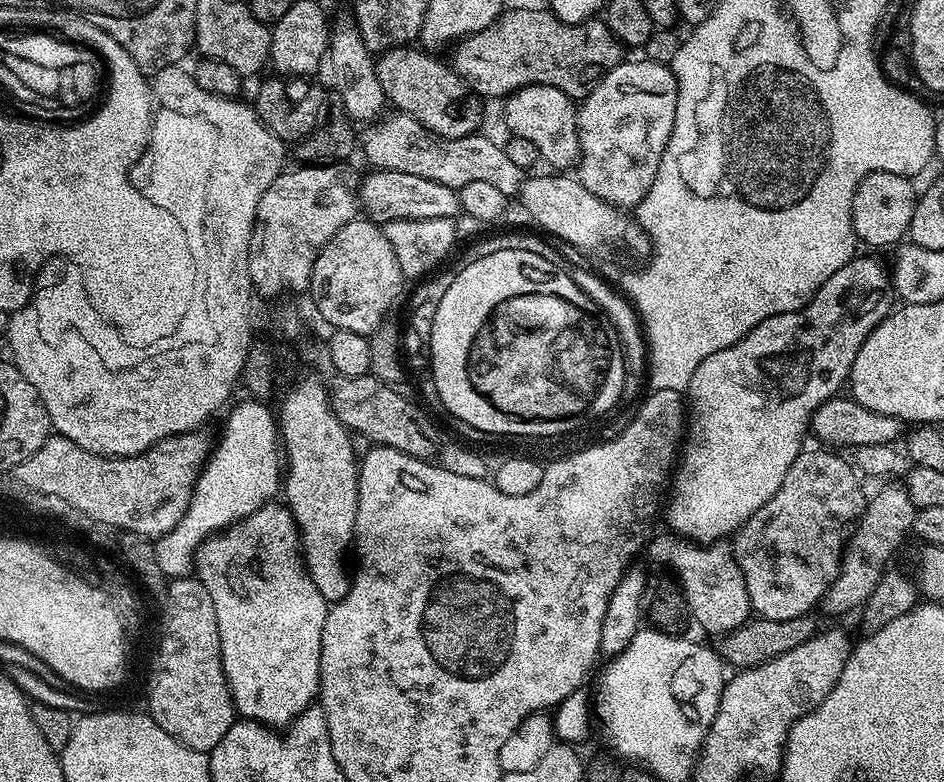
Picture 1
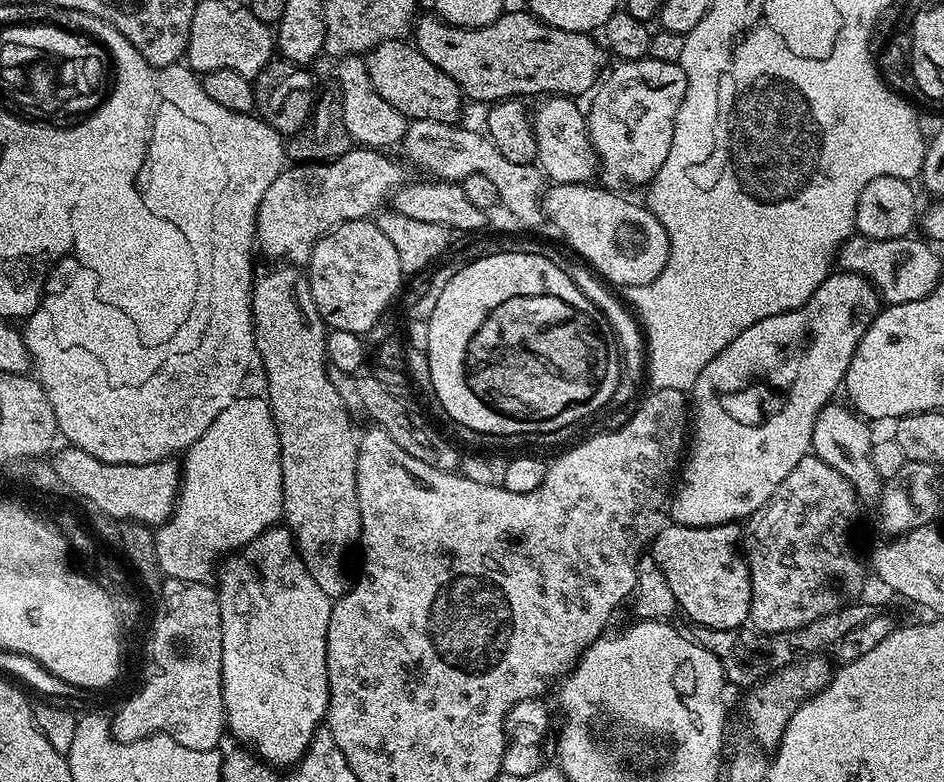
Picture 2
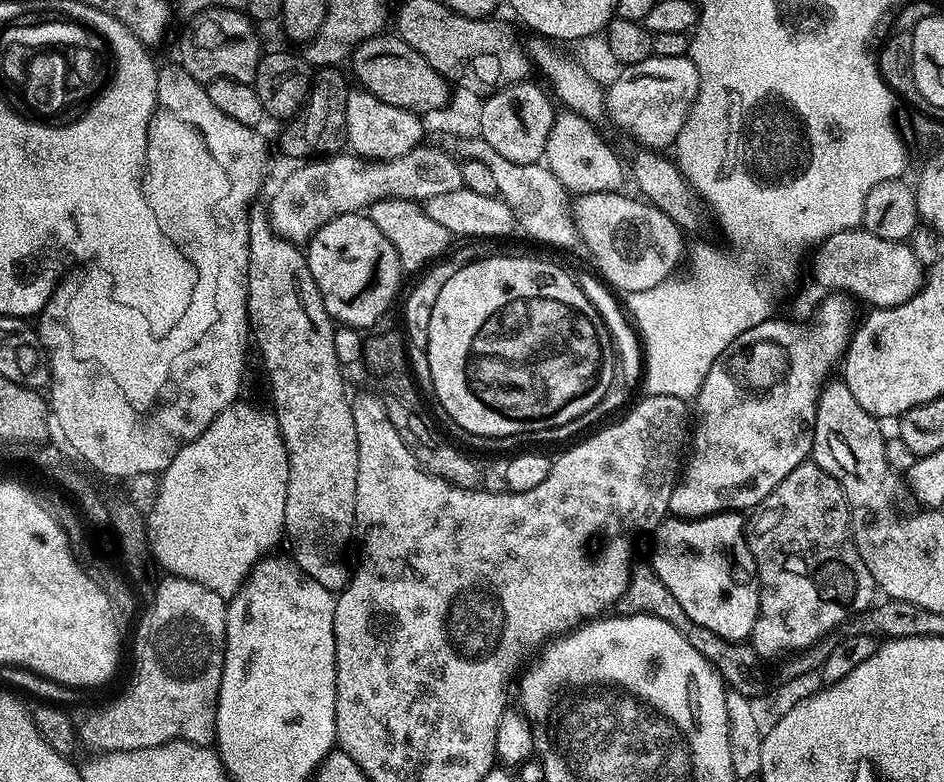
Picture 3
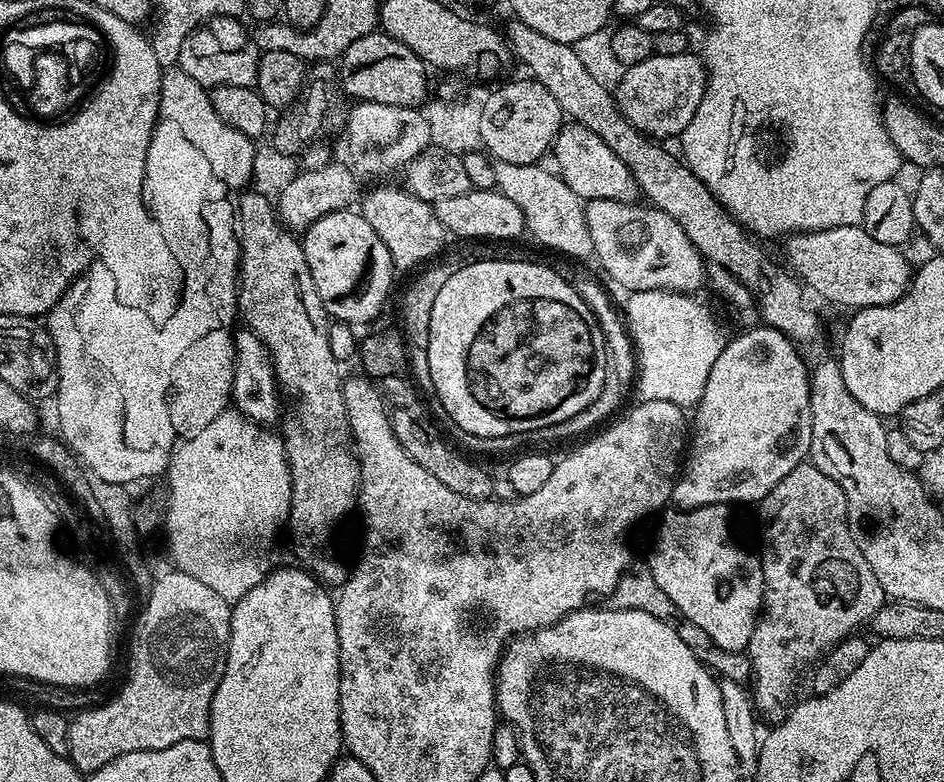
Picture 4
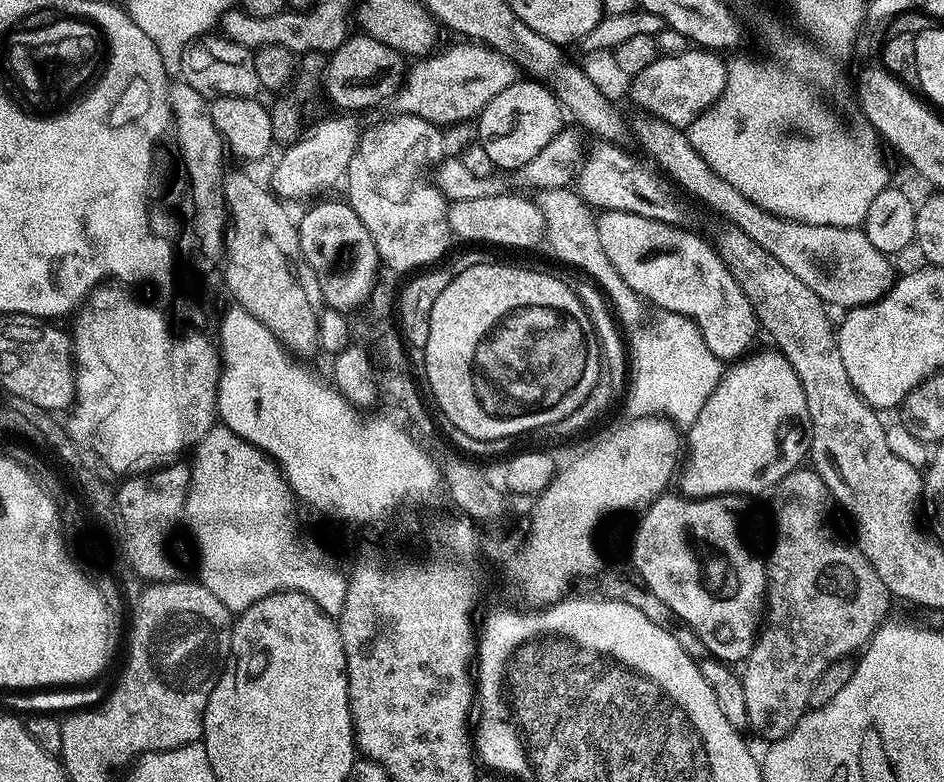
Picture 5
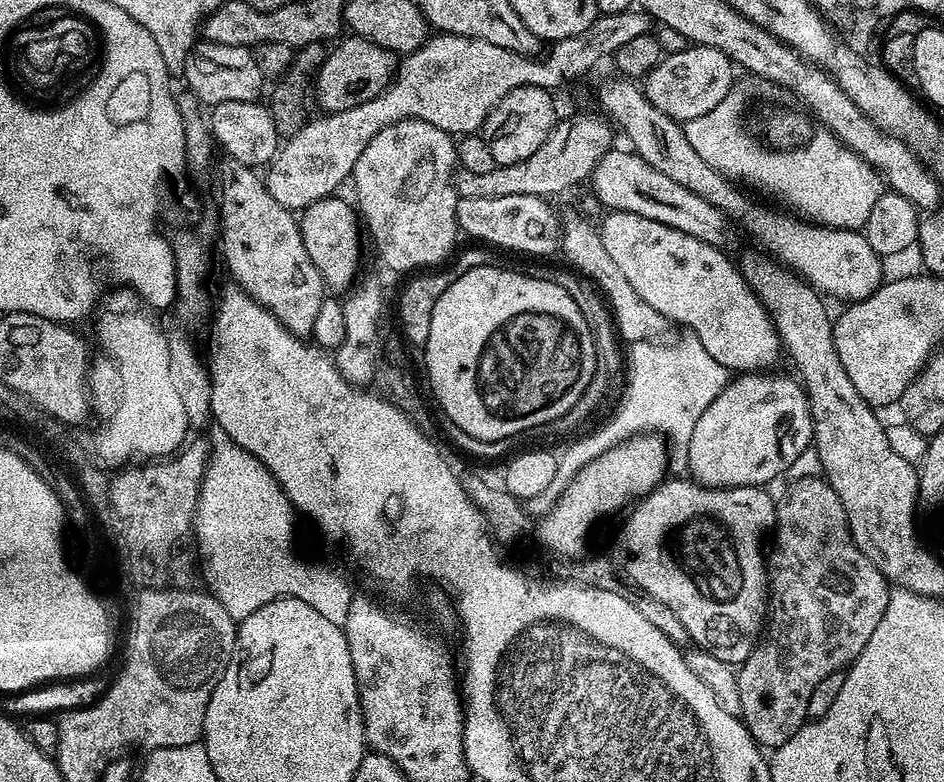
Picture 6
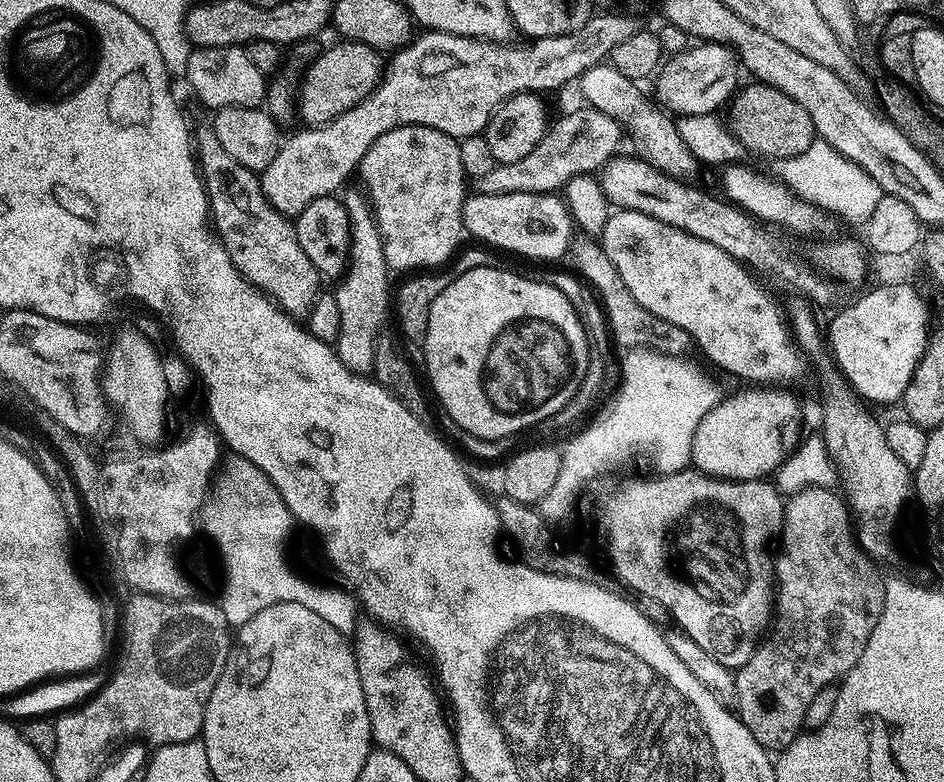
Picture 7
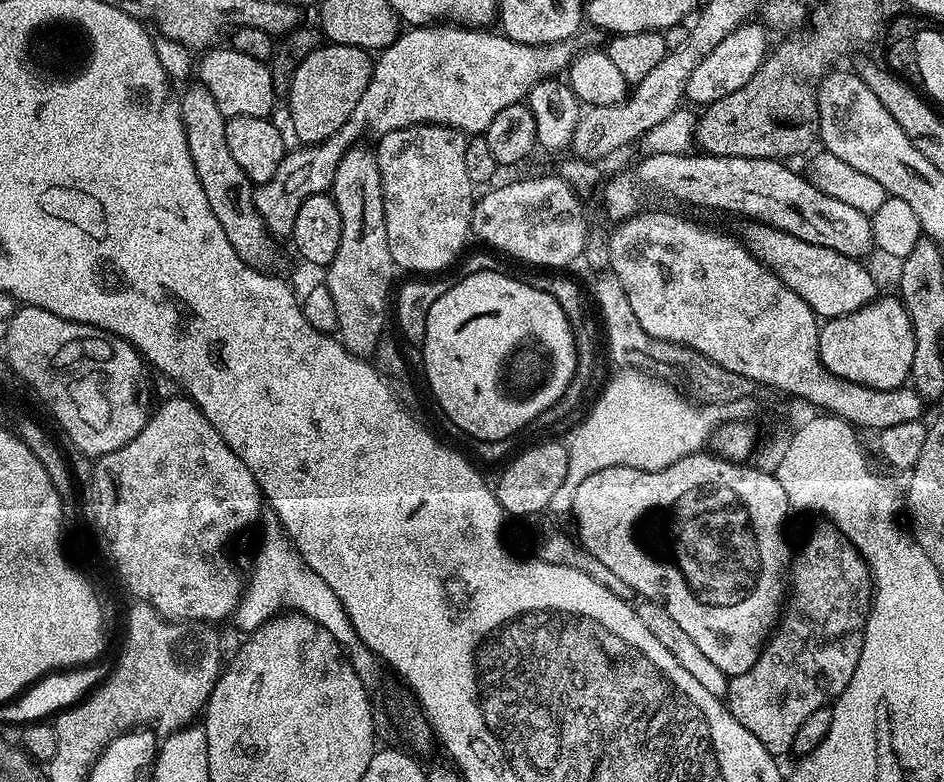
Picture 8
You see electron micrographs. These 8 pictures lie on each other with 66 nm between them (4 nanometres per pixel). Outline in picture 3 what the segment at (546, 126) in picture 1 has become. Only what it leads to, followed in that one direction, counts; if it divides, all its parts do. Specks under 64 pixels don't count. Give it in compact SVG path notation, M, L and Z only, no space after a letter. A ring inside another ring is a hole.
M560 110L546 138L544 160L549 170L562 182L565 190L572 194L594 194L595 192L619 192L625 186L626 168L620 165L616 152L600 137L593 121L582 118L576 112Z

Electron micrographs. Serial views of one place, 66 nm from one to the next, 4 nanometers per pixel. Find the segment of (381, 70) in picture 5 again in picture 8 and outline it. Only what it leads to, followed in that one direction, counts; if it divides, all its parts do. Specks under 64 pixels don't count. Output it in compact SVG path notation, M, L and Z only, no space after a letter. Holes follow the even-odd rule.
M331 42L316 48L298 65L286 93L286 99L288 99L286 107L290 129L292 128L293 134L300 139L301 145L320 144L326 138L333 136L348 121L354 106L358 106L366 86L372 81L373 67L373 57L365 49Z

